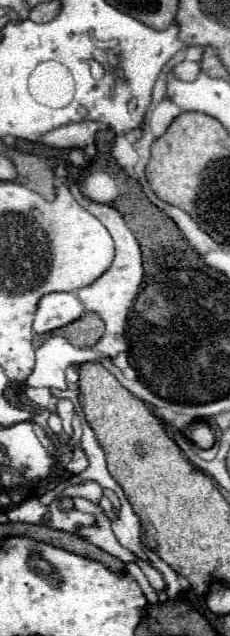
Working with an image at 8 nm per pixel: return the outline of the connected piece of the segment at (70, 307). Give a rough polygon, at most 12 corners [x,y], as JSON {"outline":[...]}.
{"outline":[[51,292],[39,300],[35,330],[55,330],[57,314],[73,322],[85,314],[75,292]]}

